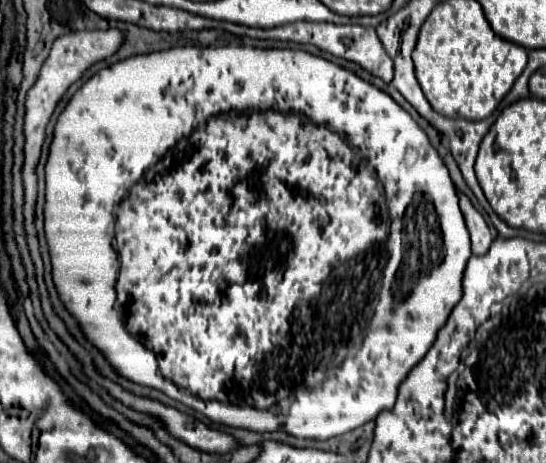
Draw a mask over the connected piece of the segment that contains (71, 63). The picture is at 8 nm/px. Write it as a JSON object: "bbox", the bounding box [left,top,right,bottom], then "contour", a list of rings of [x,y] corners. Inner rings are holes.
{"bbox":[21,28,121,336],"contour":[[[113,28],[105,30],[105,32],[67,32],[67,34],[59,36],[53,42],[53,48],[51,48],[47,60],[41,66],[37,82],[27,90],[27,96],[25,96],[25,118],[23,118],[23,136],[25,136],[23,154],[25,154],[25,160],[23,160],[23,168],[21,168],[23,190],[25,190],[25,204],[23,204],[25,240],[27,240],[27,248],[29,248],[31,260],[35,264],[35,278],[37,278],[37,286],[39,286],[39,294],[41,294],[41,308],[45,310],[45,316],[47,316],[47,322],[49,322],[51,330],[55,334],[61,334],[61,336],[67,334],[65,332],[65,324],[53,314],[53,308],[49,304],[47,288],[43,286],[43,262],[41,262],[41,256],[39,256],[39,250],[37,250],[37,244],[35,244],[35,226],[33,226],[33,208],[35,208],[35,194],[37,194],[35,166],[37,166],[37,160],[39,160],[39,154],[41,154],[41,144],[43,144],[43,138],[45,138],[45,126],[47,126],[49,116],[53,114],[59,98],[65,94],[65,90],[73,82],[77,82],[83,76],[83,72],[91,64],[95,64],[95,62],[99,62],[103,58],[109,58],[111,54],[117,52],[119,46],[121,46],[121,32],[113,30]]]}

